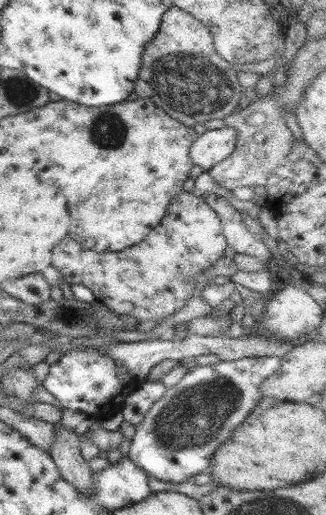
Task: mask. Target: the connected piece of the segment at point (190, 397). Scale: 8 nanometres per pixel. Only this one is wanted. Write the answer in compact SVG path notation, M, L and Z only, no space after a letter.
M246 357L237 361L220 360L212 365L193 364L179 383L165 388L161 399L153 403L141 423L136 425L136 432L126 457L146 471L149 477L155 477L165 483L183 483L192 480L197 473L208 471L217 448L231 440L231 435L237 427L260 404L260 385L269 379L279 366L279 357Z

